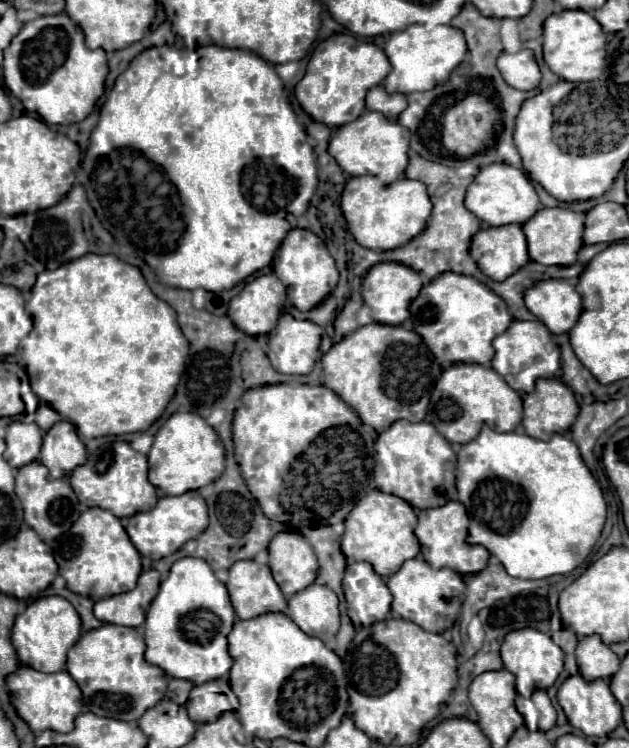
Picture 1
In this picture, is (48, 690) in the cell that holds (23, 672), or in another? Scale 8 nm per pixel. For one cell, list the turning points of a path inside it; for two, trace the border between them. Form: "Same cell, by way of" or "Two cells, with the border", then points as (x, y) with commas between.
Same cell, by way of (38, 688)

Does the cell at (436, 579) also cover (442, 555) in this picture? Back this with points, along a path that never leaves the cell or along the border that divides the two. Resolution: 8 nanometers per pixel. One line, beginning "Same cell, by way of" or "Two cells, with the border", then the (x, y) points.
Two cells, with the border (420, 556), (436, 570), (451, 568), (454, 572), (465, 576)

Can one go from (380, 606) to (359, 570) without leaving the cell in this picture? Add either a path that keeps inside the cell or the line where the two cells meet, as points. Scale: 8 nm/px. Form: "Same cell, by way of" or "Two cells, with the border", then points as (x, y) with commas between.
Same cell, by way of (372, 583)

